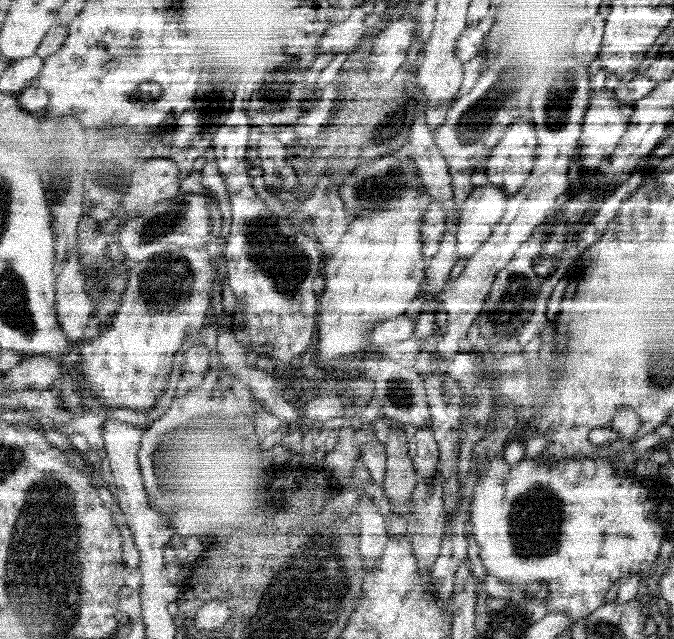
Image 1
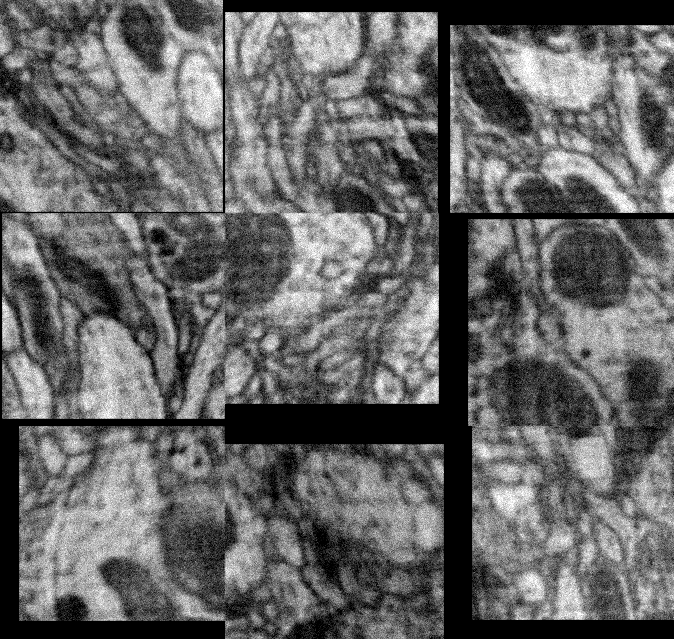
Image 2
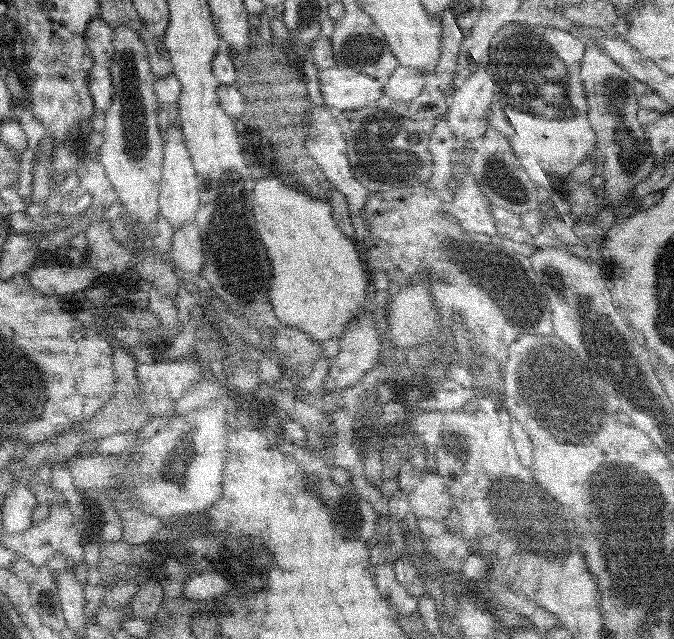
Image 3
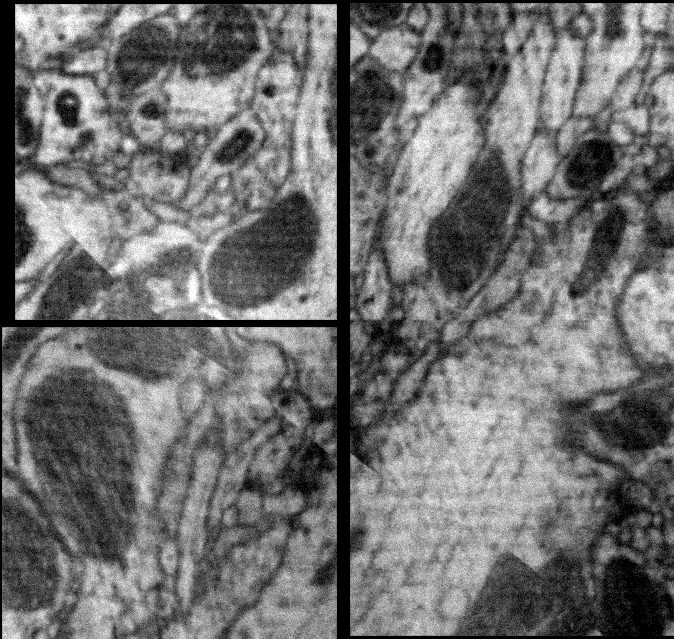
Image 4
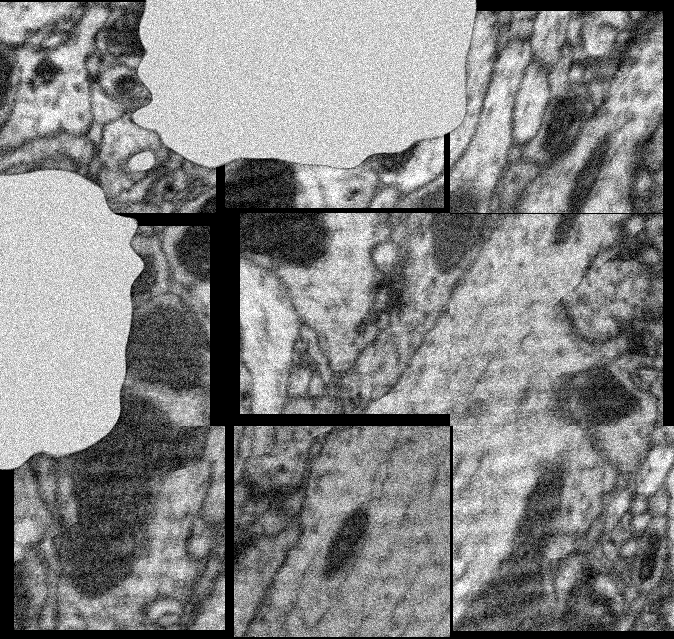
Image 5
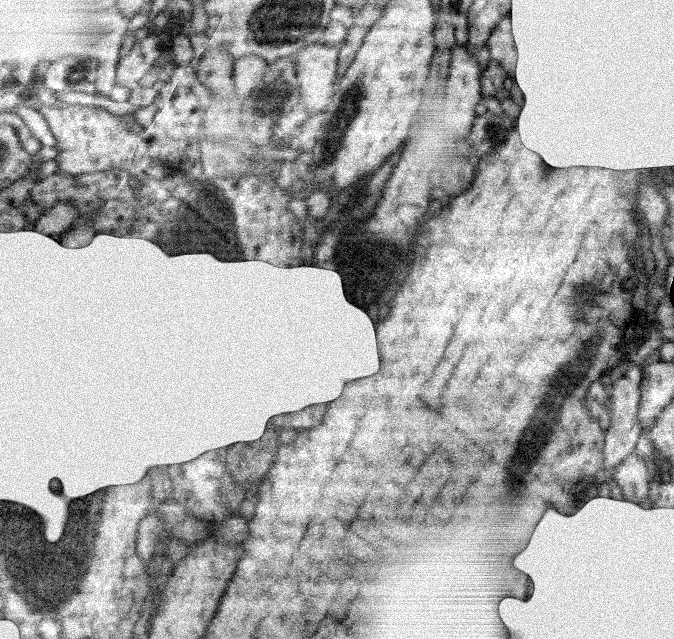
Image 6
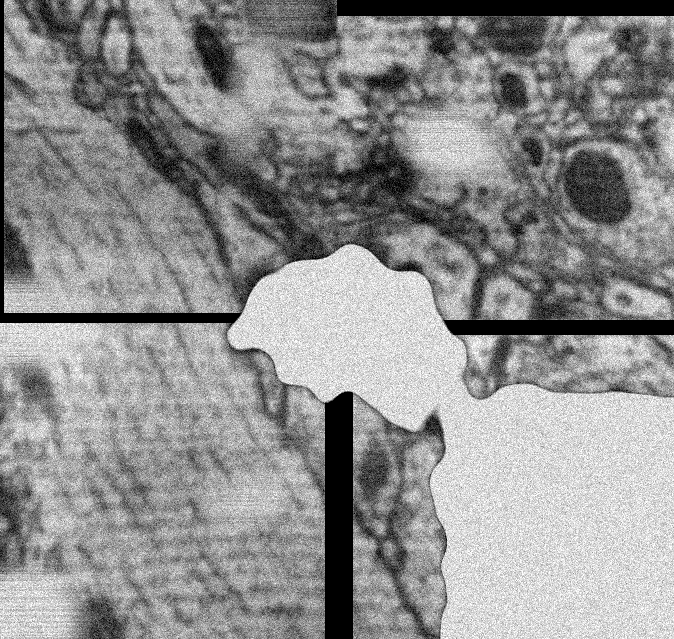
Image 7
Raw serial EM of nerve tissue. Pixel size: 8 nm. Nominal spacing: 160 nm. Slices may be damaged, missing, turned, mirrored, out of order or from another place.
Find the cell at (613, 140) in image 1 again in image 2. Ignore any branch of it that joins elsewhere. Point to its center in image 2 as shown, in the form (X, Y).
(93, 63)

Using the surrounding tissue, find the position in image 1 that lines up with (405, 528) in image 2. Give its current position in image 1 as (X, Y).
(527, 542)

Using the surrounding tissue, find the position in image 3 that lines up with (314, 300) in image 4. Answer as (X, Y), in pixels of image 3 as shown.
(433, 314)

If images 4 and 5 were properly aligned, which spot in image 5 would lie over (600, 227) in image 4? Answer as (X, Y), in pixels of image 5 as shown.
(566, 204)

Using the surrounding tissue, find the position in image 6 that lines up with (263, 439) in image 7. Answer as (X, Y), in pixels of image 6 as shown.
(339, 435)

